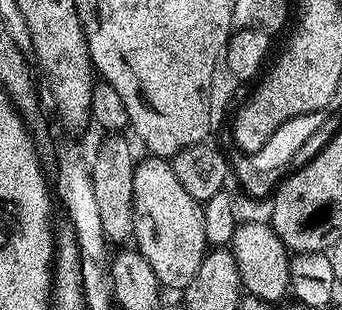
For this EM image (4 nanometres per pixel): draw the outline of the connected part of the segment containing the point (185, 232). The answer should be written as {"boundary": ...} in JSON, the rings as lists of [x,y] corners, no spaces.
{"boundary":[[[159,157],[141,158],[134,173],[134,236],[140,255],[150,261],[161,288],[183,289],[194,281],[209,246],[204,228],[204,208],[174,177],[171,162]]]}

